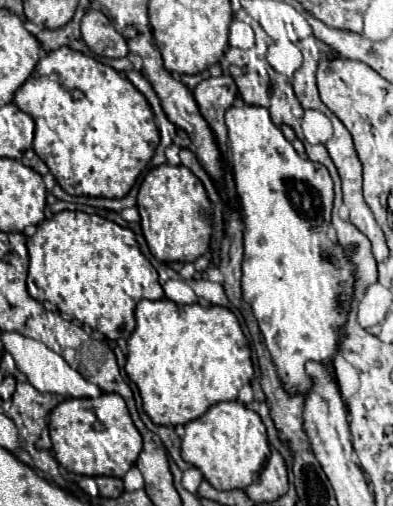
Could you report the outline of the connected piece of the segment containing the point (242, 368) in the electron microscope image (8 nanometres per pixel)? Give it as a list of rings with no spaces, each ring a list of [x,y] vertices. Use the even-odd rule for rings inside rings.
[[[167,298],[161,300],[143,300],[135,310],[137,328],[129,338],[129,354],[125,372],[131,382],[137,384],[143,410],[151,418],[153,424],[161,426],[177,426],[187,424],[203,416],[213,404],[223,400],[237,400],[237,392],[241,386],[249,384],[254,375],[249,342],[241,330],[239,320],[229,308],[223,306],[181,306]]]

